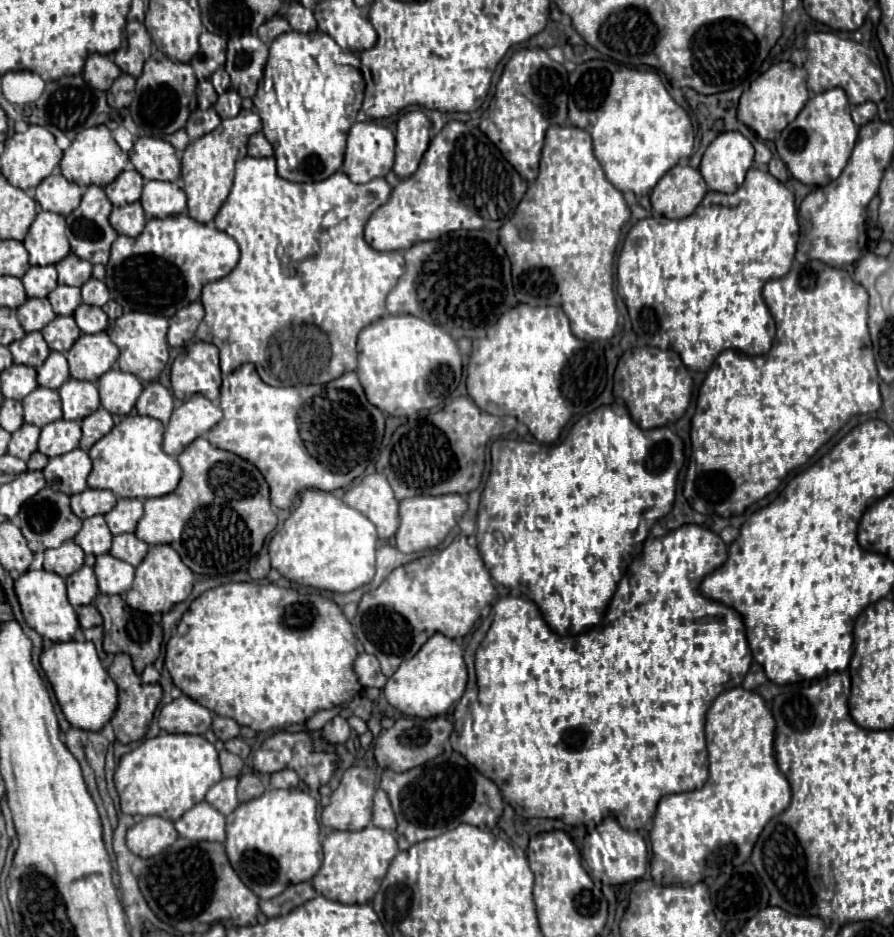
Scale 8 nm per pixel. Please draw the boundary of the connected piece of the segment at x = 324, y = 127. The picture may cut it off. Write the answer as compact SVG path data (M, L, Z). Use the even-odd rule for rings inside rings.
M316 30L308 34L286 32L270 44L270 58L260 80L254 106L264 124L264 136L274 146L278 174L292 182L318 182L332 176L344 162L346 136L364 98L364 78L360 72L360 58L342 50L328 34Z

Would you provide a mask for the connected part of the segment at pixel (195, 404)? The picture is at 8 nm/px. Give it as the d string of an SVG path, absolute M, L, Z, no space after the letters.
M194 394L188 402L172 412L170 424L164 432L164 452L170 456L178 456L198 436L208 434L208 430L216 426L220 418L222 410L218 404L202 394Z

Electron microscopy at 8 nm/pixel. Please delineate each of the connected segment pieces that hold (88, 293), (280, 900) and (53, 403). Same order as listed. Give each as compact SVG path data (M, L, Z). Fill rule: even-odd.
M90 278L82 286L82 300L84 304L94 304L94 306L104 306L108 302L108 288L104 282Z
M300 882L300 884L292 884L288 886L280 896L270 898L270 900L260 900L260 910L272 918L272 916L282 916L288 914L290 910L294 910L296 906L312 900L316 896L316 890L310 882Z
M38 386L34 392L30 392L22 400L22 406L24 406L26 424L34 424L34 426L42 428L42 426L62 418L62 404L60 404L58 390Z

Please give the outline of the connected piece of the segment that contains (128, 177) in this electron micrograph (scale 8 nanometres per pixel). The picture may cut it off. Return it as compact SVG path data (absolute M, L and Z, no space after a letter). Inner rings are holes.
M126 170L114 182L110 182L104 190L114 206L124 206L140 200L142 186L144 186L144 178L136 170Z

